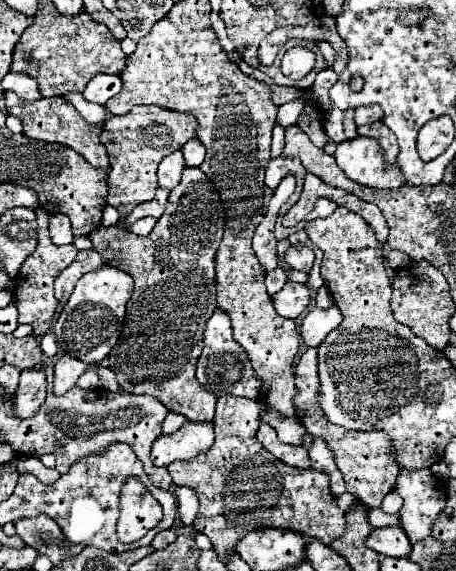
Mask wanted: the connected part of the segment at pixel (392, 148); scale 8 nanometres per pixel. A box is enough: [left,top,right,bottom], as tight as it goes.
[358,122,398,164]

